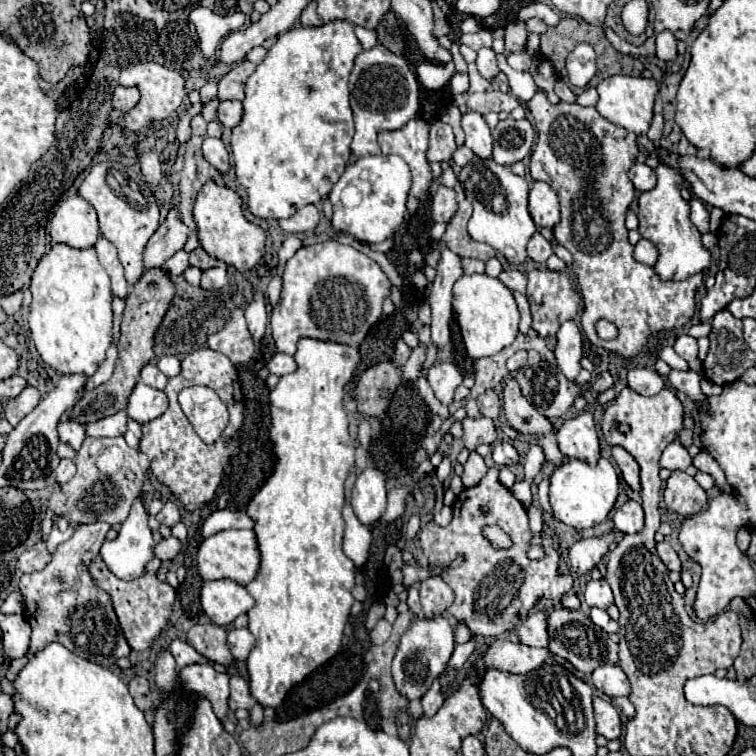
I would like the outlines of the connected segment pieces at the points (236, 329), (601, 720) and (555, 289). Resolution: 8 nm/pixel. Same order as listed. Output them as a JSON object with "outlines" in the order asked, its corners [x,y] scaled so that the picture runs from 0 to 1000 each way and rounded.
{"outlines":[[[[311,406],[306,411],[306,422],[292,438],[274,446],[274,459],[300,470],[308,483],[327,480],[332,472],[337,472],[343,459],[327,435],[324,411],[319,406]]],[[[792,919],[784,922],[784,938],[787,938],[790,970],[798,972],[800,978],[819,978],[821,972],[819,938],[811,935],[808,927],[800,927],[800,922],[792,922]]],[[[702,356],[697,361],[697,398],[702,403],[705,417],[702,435],[708,435],[710,443],[718,448],[731,446],[739,438],[742,427],[761,422],[769,403],[769,393],[758,382],[755,369],[745,358],[726,358],[726,356]]]]}

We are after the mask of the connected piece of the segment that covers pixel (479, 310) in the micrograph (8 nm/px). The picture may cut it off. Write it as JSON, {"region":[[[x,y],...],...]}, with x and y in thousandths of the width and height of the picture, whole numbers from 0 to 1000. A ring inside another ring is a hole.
{"region":[[[634,361],[612,364],[602,374],[599,388],[602,388],[599,409],[604,417],[604,427],[610,433],[618,470],[623,475],[649,472],[681,451],[684,430],[687,430],[687,411],[684,411],[676,385],[660,369],[649,369]]]}

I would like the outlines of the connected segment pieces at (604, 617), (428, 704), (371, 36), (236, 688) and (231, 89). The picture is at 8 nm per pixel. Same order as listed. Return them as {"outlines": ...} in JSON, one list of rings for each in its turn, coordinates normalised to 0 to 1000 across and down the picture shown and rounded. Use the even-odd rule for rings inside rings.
{"outlines":[[[[784,803],[784,806],[782,806],[782,821],[784,821],[787,827],[792,827],[792,829],[795,829],[798,835],[803,835],[803,837],[816,837],[816,835],[819,835],[819,824],[816,824],[813,819],[808,819],[800,806]]],[[[575,901],[575,903],[567,909],[567,914],[560,919],[560,925],[557,925],[560,948],[573,948],[573,946],[581,940],[581,935],[586,933],[586,927],[589,927],[589,919],[581,917],[581,901]]],[[[470,34],[468,42],[481,65],[491,65],[500,58],[499,46],[495,40],[484,40]]],[[[308,893],[306,896],[306,919],[303,919],[303,935],[311,940],[311,938],[327,938],[332,940],[335,933],[337,933],[337,925],[332,922],[329,917],[329,903],[316,896],[316,893]]],[[[319,81],[290,107],[290,131],[321,131],[321,112],[337,94],[337,83]]]]}

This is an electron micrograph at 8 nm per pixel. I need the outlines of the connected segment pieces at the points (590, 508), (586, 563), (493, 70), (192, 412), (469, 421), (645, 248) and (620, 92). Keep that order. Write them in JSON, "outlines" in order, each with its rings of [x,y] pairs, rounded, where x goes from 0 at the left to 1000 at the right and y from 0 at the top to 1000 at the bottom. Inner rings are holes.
{"outlines":[[[[792,604],[787,615],[769,607],[753,607],[737,615],[726,631],[726,663],[731,684],[761,700],[779,700],[803,687],[819,652],[819,628],[806,607]]],[[[806,705],[798,710],[782,710],[782,713],[763,716],[753,726],[753,745],[755,745],[758,758],[763,758],[766,763],[774,763],[776,758],[782,758],[782,753],[787,750],[787,745],[792,745],[798,739],[798,734],[806,726],[806,718],[813,710],[816,710],[816,705]]],[[[639,62],[631,67],[631,91],[647,107],[652,107],[663,97],[660,83],[657,83],[657,73],[652,65]]],[[[245,512],[237,520],[237,536],[269,583],[287,583],[303,560],[298,533],[279,512]]],[[[615,552],[610,557],[610,562],[612,562],[612,586],[615,586],[618,597],[626,597],[636,586],[649,589],[657,578],[652,557],[644,552],[631,552],[631,554]]],[[[848,316],[843,324],[840,324],[840,337],[837,337],[845,348],[853,348],[853,351],[866,351],[869,348],[869,340],[872,340],[872,332],[869,327],[858,319],[858,316]]],[[[811,99],[790,112],[792,134],[790,134],[790,147],[808,163],[827,168],[837,173],[840,179],[853,179],[861,157],[864,157],[864,136],[866,126],[872,123],[872,115],[866,104],[853,104],[853,102],[829,102],[829,99]]]]}

